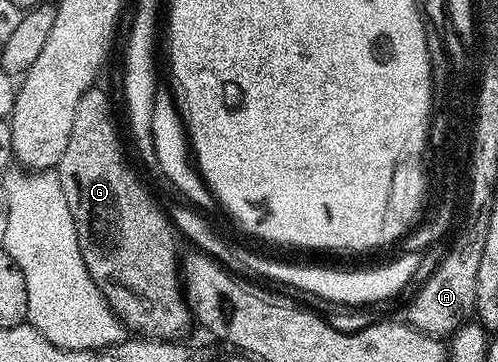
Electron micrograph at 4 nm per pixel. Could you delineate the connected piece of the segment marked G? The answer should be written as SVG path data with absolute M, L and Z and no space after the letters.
M89 88L76 104L68 143L56 169L60 190L64 190L68 210L72 210L72 222L76 222L76 238L80 254L84 258L84 266L88 266L88 274L92 274L110 309L122 319L123 325L131 333L148 340L174 342L192 324L192 313L184 299L184 289L180 283L180 251L178 252L178 244L174 241L176 232L167 213L162 213L154 205L145 186L134 177L133 170L129 168L114 124L110 100L100 88Z

